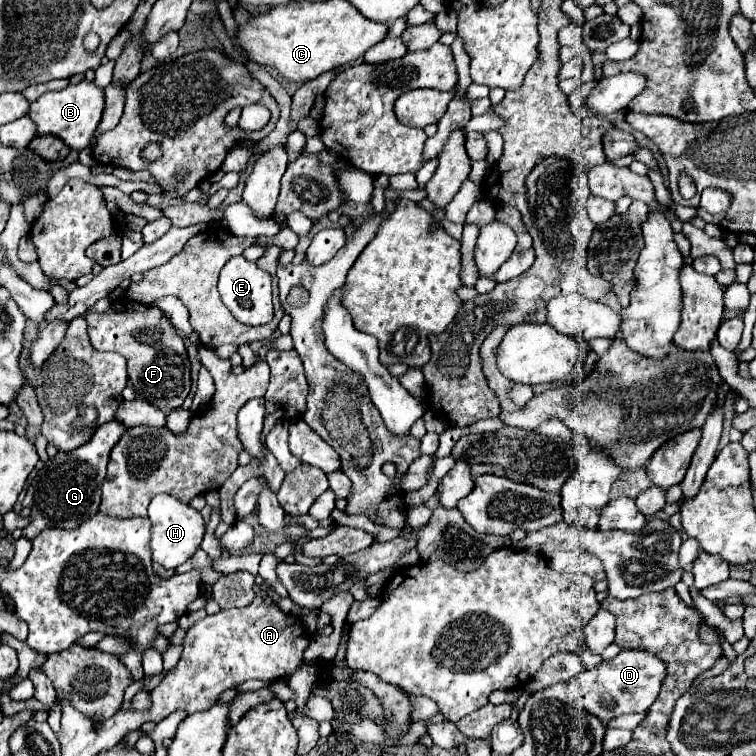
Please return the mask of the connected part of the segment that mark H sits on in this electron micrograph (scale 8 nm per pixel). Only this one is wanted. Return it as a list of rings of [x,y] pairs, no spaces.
[[[159,494],[151,500],[149,520],[153,524],[153,530],[151,530],[153,560],[159,562],[163,568],[177,568],[179,564],[189,560],[195,554],[195,550],[199,548],[205,528],[207,528],[199,510],[195,510],[191,504],[179,502],[177,498],[167,496],[167,494]]]

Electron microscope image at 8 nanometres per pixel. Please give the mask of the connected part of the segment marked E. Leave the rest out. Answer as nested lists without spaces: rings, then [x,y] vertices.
[[[243,256],[231,258],[219,276],[219,294],[223,304],[231,310],[231,314],[251,326],[267,324],[273,318],[273,302],[271,302],[271,276],[265,270],[259,270],[255,262],[245,260]]]

